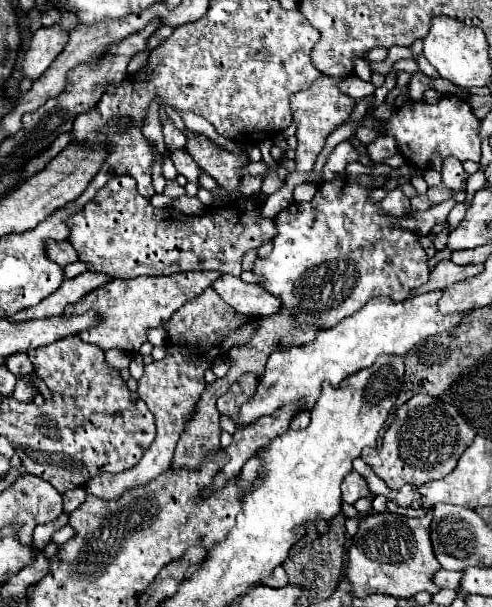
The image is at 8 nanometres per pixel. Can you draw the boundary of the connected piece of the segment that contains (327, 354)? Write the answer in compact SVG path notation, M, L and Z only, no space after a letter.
M430 291L416 295L402 303L394 303L388 297L378 297L368 301L352 317L346 317L340 325L324 329L316 339L302 347L290 347L284 351L274 351L266 363L266 371L260 379L260 385L254 397L240 407L240 423L250 425L264 415L272 415L282 409L286 403L292 403L296 409L312 409L320 395L322 381L328 381L332 387L338 387L352 373L372 367L380 355L406 355L420 339L444 333L460 323L462 313L442 315L436 307L440 291Z

